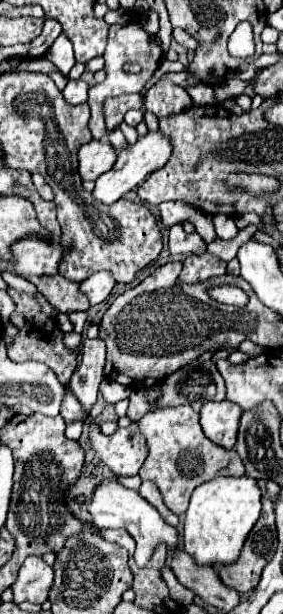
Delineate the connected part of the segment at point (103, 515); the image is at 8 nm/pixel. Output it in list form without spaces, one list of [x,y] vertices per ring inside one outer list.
[[[112,478],[102,480],[102,484],[94,490],[94,494],[88,502],[88,512],[90,512],[90,516],[98,528],[124,528],[130,532],[130,536],[136,540],[134,560],[138,566],[148,564],[150,556],[154,554],[154,548],[160,542],[164,542],[168,546],[176,546],[176,542],[178,542],[176,528],[166,526],[156,508],[150,508],[150,504],[146,504],[146,500],[142,500],[142,496],[138,492],[124,488],[122,484],[118,484]]]

